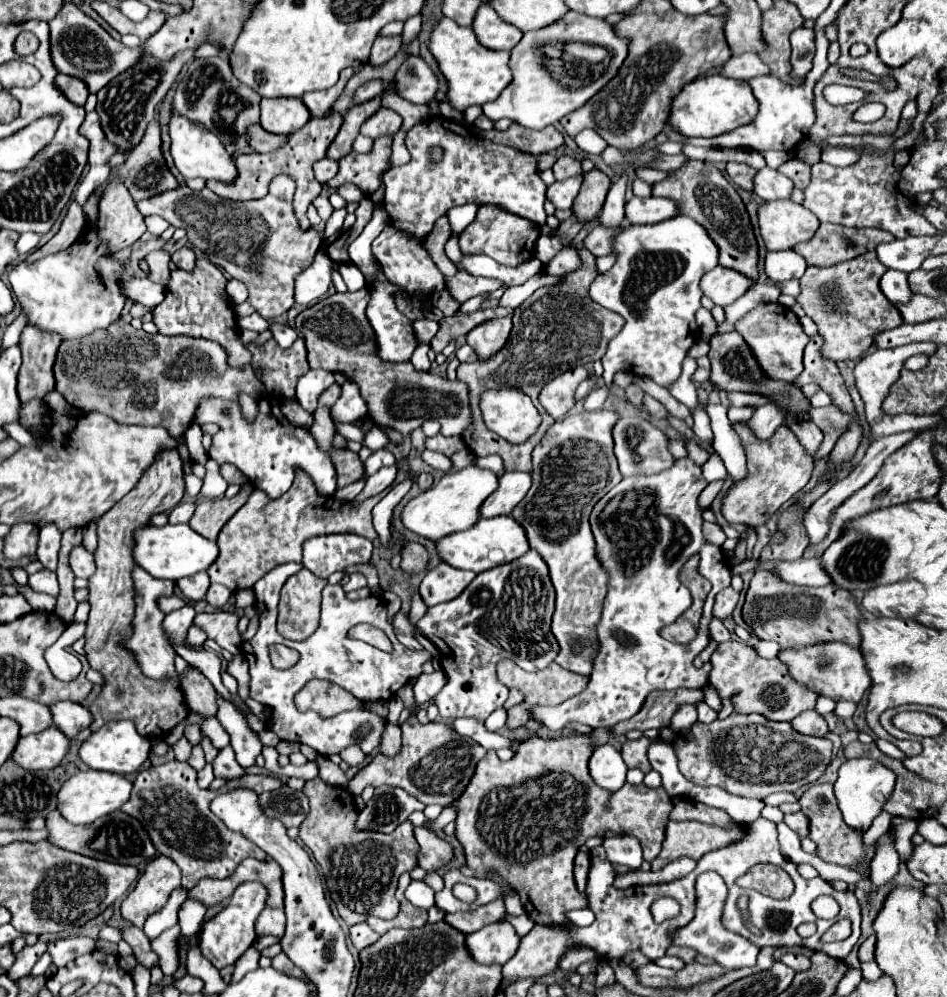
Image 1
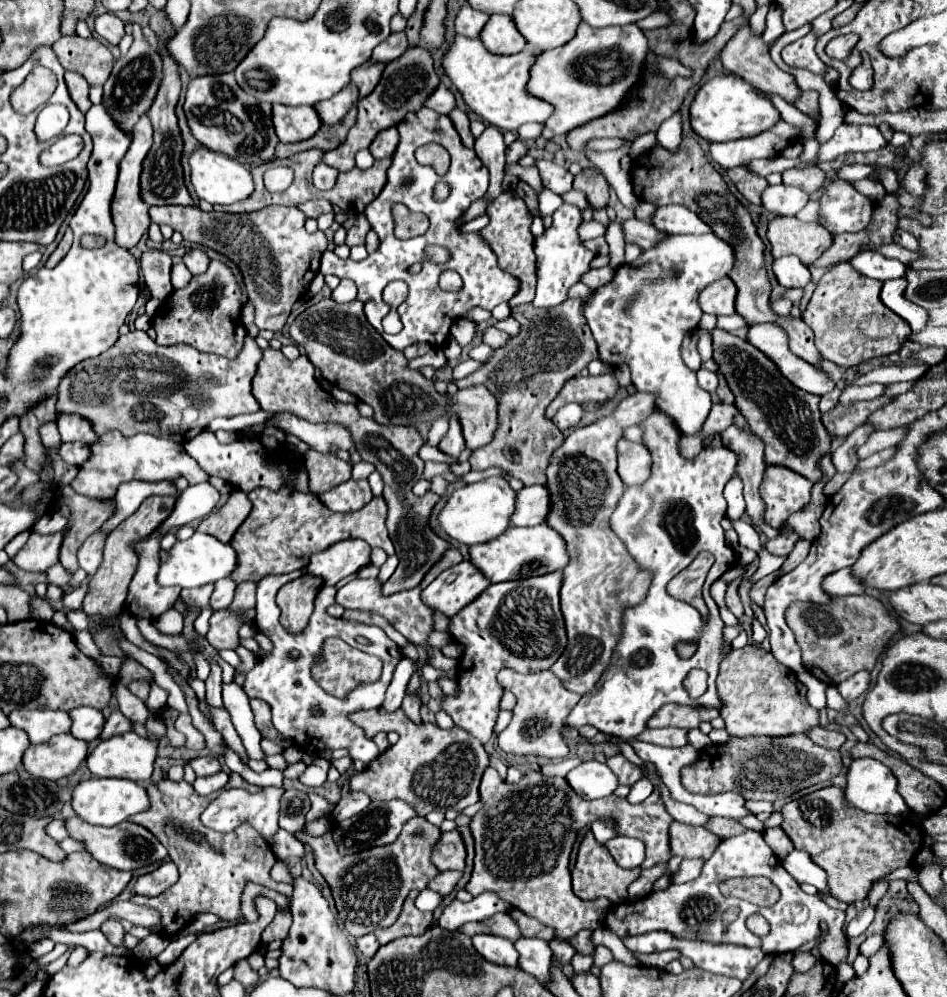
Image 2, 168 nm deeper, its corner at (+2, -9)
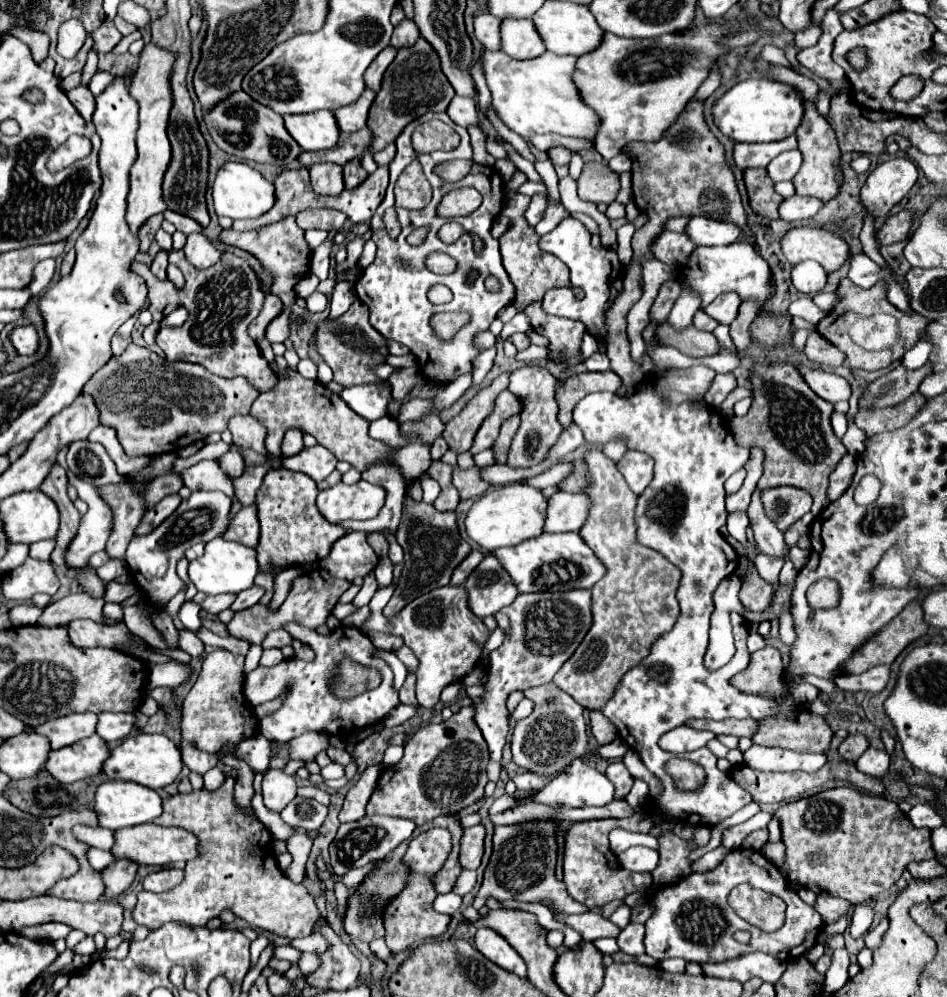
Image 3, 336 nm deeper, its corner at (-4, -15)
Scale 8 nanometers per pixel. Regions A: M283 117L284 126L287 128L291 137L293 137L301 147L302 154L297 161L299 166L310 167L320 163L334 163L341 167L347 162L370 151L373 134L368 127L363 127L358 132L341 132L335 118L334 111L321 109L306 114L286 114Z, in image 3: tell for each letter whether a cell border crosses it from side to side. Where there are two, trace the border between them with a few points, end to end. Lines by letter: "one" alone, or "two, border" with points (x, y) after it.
A: two, border (341, 132), (333, 147), (302, 151)

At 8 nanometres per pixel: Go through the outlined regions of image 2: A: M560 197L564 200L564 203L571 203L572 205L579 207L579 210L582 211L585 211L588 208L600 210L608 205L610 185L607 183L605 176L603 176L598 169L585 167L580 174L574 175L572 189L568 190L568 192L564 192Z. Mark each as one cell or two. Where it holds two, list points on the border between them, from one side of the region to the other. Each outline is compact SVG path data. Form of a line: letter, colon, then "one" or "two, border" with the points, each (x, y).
A: two, border (572, 189), (575, 188), (581, 191), (590, 207)

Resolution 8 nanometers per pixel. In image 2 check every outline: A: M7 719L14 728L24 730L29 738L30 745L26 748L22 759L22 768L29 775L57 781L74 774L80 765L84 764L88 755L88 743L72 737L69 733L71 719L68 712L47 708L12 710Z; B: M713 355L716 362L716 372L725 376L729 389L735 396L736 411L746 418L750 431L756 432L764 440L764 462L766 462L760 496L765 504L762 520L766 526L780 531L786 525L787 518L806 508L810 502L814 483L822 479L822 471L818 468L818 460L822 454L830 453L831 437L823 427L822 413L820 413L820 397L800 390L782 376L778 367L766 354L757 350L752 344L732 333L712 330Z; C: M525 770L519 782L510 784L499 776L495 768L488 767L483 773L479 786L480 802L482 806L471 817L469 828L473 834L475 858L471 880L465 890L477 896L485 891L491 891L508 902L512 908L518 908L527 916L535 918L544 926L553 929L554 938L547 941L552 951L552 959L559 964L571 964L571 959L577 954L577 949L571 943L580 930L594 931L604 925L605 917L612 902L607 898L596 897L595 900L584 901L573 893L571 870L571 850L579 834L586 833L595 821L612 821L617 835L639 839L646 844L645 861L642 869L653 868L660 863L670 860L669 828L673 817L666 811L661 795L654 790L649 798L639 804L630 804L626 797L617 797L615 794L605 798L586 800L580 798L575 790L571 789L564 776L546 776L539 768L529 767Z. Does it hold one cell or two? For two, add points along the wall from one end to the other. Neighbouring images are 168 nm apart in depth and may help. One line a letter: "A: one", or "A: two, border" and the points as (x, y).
A: two, border (68, 733), (56, 733), (46, 741), (30, 744)
B: two, border (766, 465), (780, 464), (800, 473), (813, 483)
C: one

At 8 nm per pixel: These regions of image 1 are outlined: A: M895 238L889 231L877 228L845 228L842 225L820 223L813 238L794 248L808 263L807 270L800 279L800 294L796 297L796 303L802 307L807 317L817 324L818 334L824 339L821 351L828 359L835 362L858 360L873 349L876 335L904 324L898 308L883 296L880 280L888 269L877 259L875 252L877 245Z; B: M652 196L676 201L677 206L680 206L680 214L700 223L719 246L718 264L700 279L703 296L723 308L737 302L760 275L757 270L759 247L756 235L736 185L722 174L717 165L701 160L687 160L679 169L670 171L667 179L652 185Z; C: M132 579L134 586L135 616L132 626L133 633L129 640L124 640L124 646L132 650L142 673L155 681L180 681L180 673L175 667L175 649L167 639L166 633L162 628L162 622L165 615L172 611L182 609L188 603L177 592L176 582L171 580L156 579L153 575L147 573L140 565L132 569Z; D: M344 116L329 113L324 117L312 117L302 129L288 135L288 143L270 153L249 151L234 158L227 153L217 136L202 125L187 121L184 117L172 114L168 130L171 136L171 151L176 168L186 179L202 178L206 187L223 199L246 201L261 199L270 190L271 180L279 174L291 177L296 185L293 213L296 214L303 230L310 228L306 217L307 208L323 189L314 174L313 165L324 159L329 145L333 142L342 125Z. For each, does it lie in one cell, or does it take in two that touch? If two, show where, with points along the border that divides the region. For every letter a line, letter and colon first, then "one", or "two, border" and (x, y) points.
A: two, border (874, 250), (869, 250), (859, 256), (831, 266), (808, 266)
B: two, border (718, 264), (733, 268), (753, 281)
C: two, border (177, 592), (165, 595), (157, 602), (160, 610), (165, 614)
D: two, border (234, 158), (237, 169), (234, 183), (226, 184), (213, 179), (209, 179), (206, 182)

